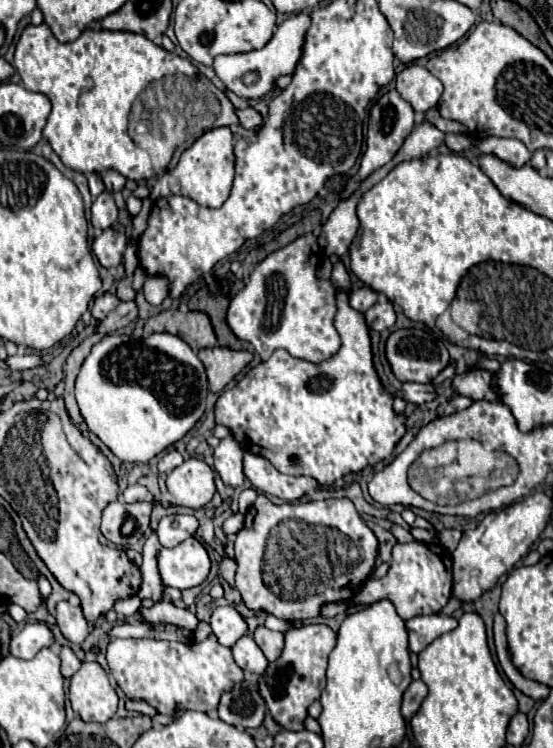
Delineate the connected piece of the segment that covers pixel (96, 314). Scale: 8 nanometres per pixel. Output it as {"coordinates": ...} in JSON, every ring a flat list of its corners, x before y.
{"coordinates":[[104,293,102,297,96,297,94,307,92,307,92,317,98,321,104,319,118,303,120,303,120,299,114,293]]}

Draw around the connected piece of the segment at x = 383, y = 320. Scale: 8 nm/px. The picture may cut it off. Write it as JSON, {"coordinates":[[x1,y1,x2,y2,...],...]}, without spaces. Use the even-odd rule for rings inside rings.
{"coordinates":[[378,293,376,305,372,305,372,309,368,309,366,313,366,323,370,329,374,331,384,331,390,329,396,323,396,313,394,313,394,305,382,293]]}

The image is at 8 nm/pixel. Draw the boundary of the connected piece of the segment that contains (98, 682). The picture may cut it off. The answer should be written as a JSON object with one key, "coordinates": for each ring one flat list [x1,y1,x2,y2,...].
{"coordinates":[[82,663,70,679,72,709,84,721,104,723,116,715,119,697,100,663]]}

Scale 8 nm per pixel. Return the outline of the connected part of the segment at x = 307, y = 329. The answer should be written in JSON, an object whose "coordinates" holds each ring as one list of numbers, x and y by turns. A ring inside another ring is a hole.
{"coordinates":[[312,233,298,237,286,247,270,253,256,265,248,285,228,307,228,325,242,341,250,341,266,361,274,349,286,349,292,357,320,363,340,349,340,335,334,327,336,295,330,281,316,279,318,239]]}

